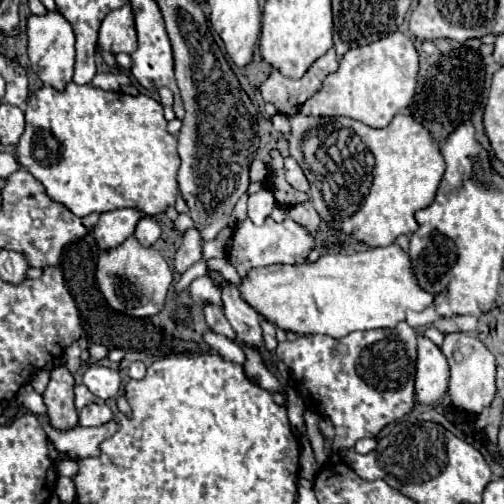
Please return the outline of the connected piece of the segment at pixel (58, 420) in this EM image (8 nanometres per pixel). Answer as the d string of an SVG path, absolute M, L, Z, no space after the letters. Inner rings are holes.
M65 366L51 370L51 380L43 392L43 402L47 406L49 424L57 430L71 430L79 422L79 414L73 404L75 380Z

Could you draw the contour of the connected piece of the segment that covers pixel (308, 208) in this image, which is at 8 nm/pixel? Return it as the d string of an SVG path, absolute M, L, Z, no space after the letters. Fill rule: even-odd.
M305 200L303 204L297 204L297 206L291 206L287 210L289 218L293 218L297 224L305 226L311 234L319 234L319 224L321 224L321 218L319 214L315 212L313 208L313 202L311 200Z

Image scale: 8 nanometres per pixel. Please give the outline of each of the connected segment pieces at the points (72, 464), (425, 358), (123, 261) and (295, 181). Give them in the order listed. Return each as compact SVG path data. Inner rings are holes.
M63 460L55 467L59 476L73 477L79 468L79 460Z
M417 336L419 358L415 376L415 398L423 404L435 404L447 392L449 364L441 348L427 336Z
M129 236L123 244L111 250L99 250L95 278L99 290L113 310L135 318L147 318L163 308L169 286L173 282L173 272L157 250L145 248L135 240L135 236Z
M291 156L285 158L285 178L287 178L287 182L289 182L295 190L299 190L299 192L309 192L309 182L307 182L301 166L299 166Z

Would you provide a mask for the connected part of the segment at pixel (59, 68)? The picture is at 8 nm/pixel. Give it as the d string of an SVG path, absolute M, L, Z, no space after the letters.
M47 12L47 16L29 16L27 36L33 72L43 80L43 84L49 84L55 90L63 92L67 82L71 82L73 78L73 64L75 64L75 36L71 24L59 12Z

